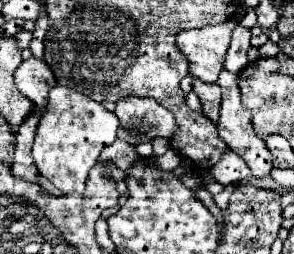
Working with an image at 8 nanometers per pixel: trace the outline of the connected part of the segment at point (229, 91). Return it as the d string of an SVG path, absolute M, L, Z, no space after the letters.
M222 72L218 78L218 86L222 88L222 104L220 104L220 120L218 120L218 134L220 138L236 152L244 158L244 162L248 164L252 176L260 178L270 174L272 170L272 162L270 162L270 152L266 152L266 144L262 138L258 138L252 130L252 114L248 108L242 106L240 102L240 88L238 86L238 76L230 74L230 72Z

